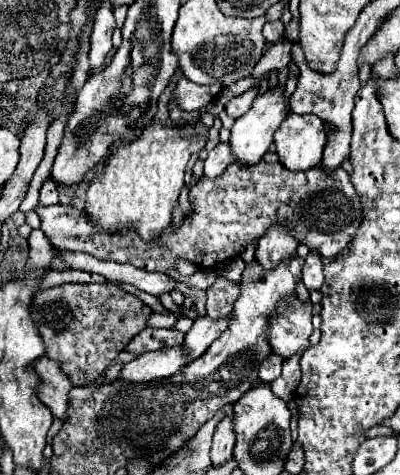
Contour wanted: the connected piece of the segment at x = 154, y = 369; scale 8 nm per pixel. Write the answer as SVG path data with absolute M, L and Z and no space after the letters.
M162 348L156 352L146 352L126 362L120 370L120 382L150 382L156 378L168 378L182 370L186 364L186 354L182 348Z

